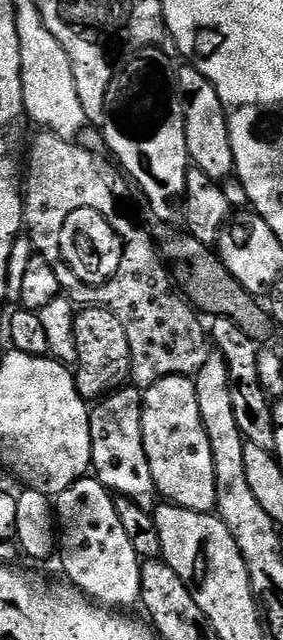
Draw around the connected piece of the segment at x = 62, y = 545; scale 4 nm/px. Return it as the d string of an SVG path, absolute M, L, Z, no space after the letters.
M96 477L75 481L54 501L57 552L65 577L78 591L106 607L129 609L141 601L141 559L115 510L114 495Z

